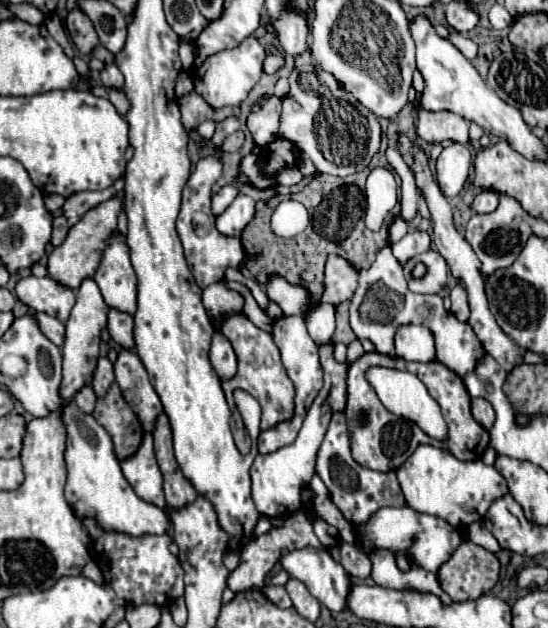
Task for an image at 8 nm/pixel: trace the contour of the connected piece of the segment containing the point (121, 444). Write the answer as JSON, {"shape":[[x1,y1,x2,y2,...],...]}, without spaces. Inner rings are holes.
{"shape":[[112,384,106,398,100,398,96,402,94,416,112,436,114,450,120,460,130,458,140,448,144,430,140,426,140,420,136,418,132,408,128,408,124,396,120,394,118,384]]}

